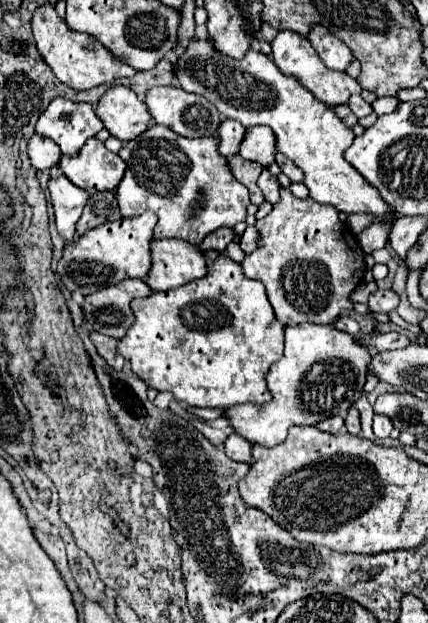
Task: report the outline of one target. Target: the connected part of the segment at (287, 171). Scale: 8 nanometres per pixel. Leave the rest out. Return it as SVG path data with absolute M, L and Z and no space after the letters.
M276 153L276 163L280 165L280 169L282 169L282 173L294 183L294 181L302 181L304 179L304 175L300 173L300 169L290 161L290 159L286 159L282 153Z

